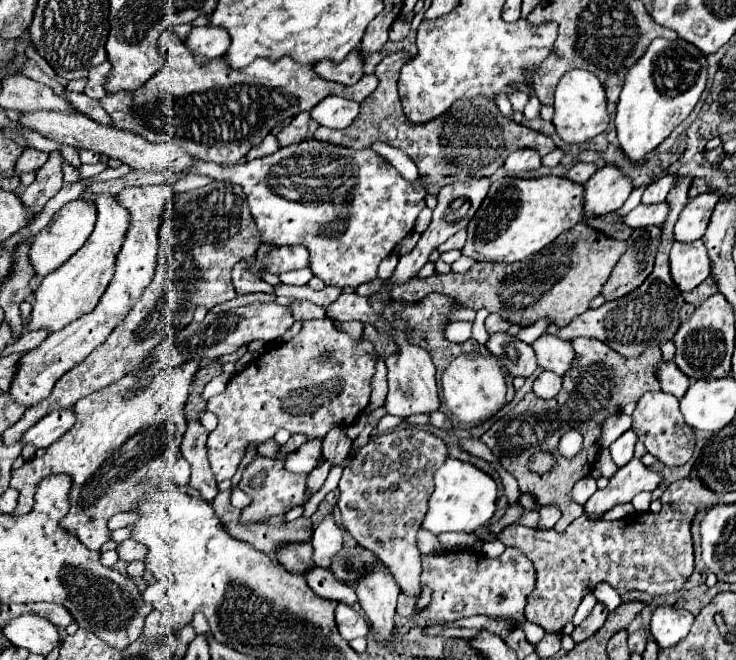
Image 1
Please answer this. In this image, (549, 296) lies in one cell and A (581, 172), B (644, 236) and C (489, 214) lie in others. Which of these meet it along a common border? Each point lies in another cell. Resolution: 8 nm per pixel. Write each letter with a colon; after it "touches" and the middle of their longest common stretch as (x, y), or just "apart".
A: apart
B: touches (614, 266)
C: touches (535, 253)

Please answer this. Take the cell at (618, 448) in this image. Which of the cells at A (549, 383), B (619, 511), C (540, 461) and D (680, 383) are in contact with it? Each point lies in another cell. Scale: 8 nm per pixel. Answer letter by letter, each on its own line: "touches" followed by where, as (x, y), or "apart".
A: apart
B: apart
C: apart
D: apart

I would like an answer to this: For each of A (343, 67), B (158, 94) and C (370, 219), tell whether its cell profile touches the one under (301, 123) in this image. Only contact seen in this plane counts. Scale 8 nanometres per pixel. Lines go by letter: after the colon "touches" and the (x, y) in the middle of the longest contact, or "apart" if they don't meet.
A: apart
B: touches (301, 112)
C: touches (295, 143)

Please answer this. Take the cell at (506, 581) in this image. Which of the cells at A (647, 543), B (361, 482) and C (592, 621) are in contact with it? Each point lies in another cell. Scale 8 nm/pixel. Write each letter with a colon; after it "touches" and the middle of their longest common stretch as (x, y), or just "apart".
A: touches (534, 573)
B: touches (421, 571)
C: apart

